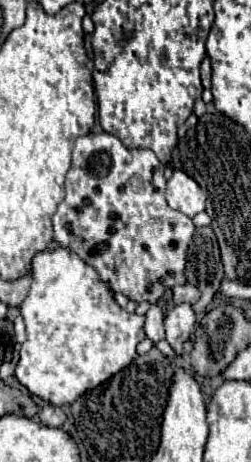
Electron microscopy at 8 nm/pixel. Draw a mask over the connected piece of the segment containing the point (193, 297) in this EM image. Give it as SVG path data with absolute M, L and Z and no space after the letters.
M184 284L184 285L175 285L172 288L173 298L164 306L163 316L167 316L169 310L181 302L189 302L191 305L195 304L200 298L200 292L197 287Z

